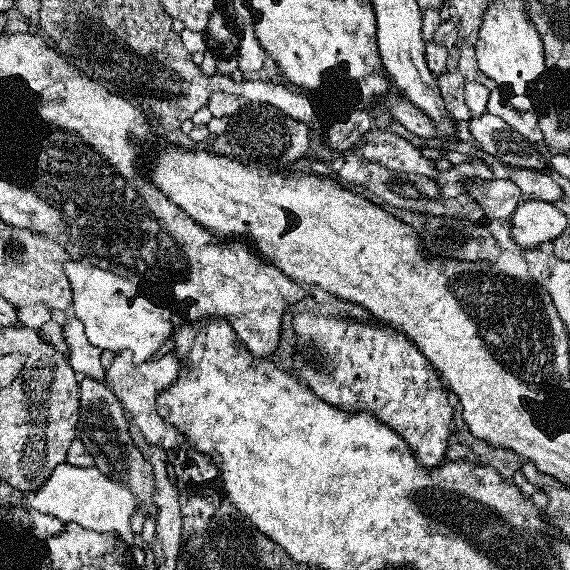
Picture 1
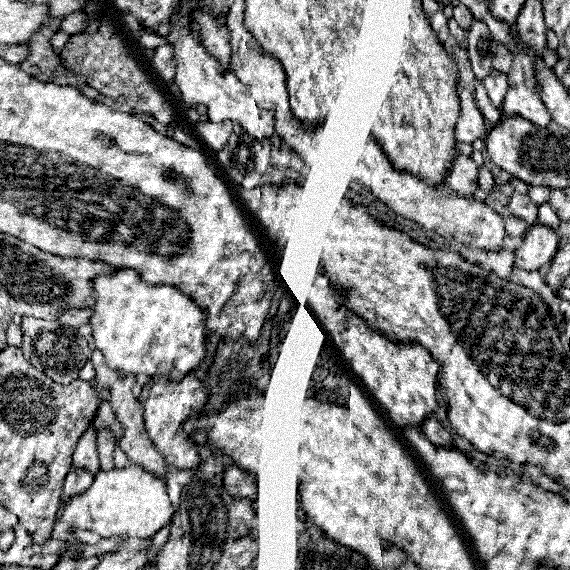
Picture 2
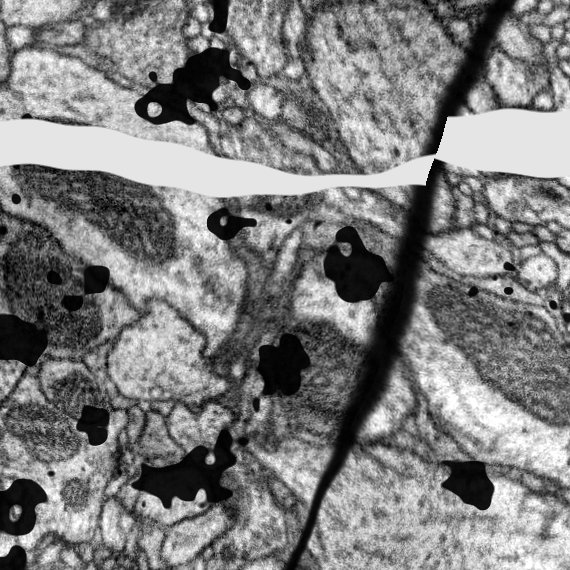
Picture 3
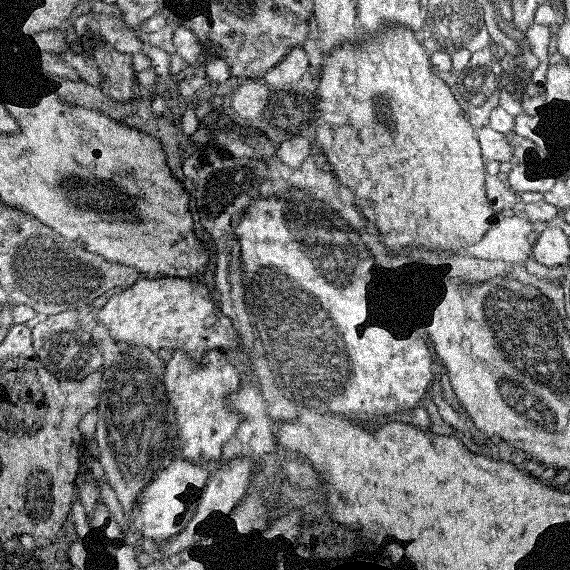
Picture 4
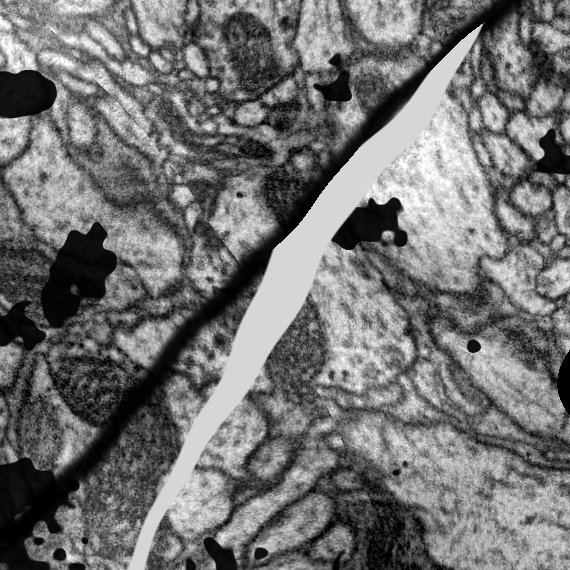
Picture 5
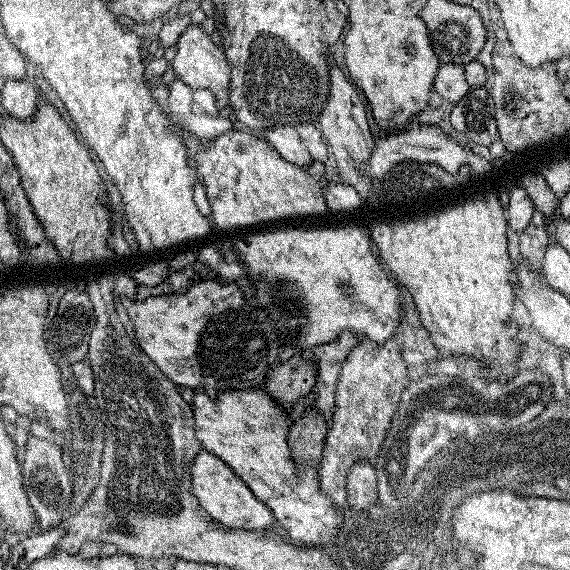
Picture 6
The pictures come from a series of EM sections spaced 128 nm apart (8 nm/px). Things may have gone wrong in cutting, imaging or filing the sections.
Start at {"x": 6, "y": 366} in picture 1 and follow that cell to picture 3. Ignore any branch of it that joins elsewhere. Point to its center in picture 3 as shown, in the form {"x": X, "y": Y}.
{"x": 70, "y": 385}

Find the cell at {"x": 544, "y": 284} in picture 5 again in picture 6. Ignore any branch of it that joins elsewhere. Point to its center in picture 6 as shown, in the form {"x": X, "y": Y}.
{"x": 561, "y": 272}

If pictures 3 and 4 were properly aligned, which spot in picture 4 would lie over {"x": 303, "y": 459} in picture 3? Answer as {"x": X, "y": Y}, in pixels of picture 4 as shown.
{"x": 294, "y": 420}

